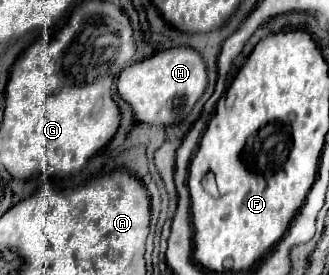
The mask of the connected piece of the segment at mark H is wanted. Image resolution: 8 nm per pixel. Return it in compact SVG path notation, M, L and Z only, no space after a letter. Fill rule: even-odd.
M170 48L126 66L118 78L118 94L132 106L138 122L168 126L184 120L206 90L206 62L194 48Z

